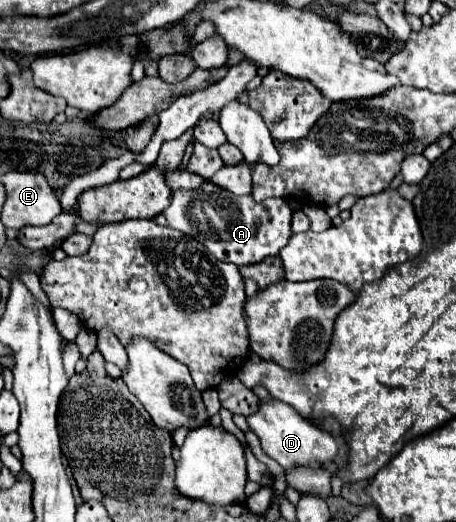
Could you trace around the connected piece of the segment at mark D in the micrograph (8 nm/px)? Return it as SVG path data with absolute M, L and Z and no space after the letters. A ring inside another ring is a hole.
M270 401L270 403L260 403L260 409L248 417L250 429L258 435L262 449L268 457L278 461L284 469L290 467L300 467L308 463L332 463L338 455L338 443L336 439L322 431L320 427L314 427L310 421L304 421L298 411L282 401Z

